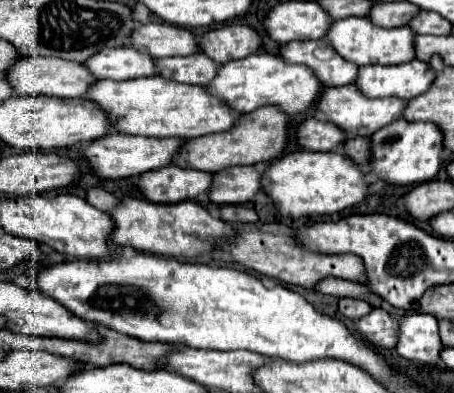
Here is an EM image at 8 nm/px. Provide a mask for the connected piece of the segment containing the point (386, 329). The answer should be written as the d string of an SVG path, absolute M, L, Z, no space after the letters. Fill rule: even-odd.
M374 308L368 316L360 318L356 328L362 334L362 338L366 338L378 348L394 348L398 344L400 322L382 308Z

